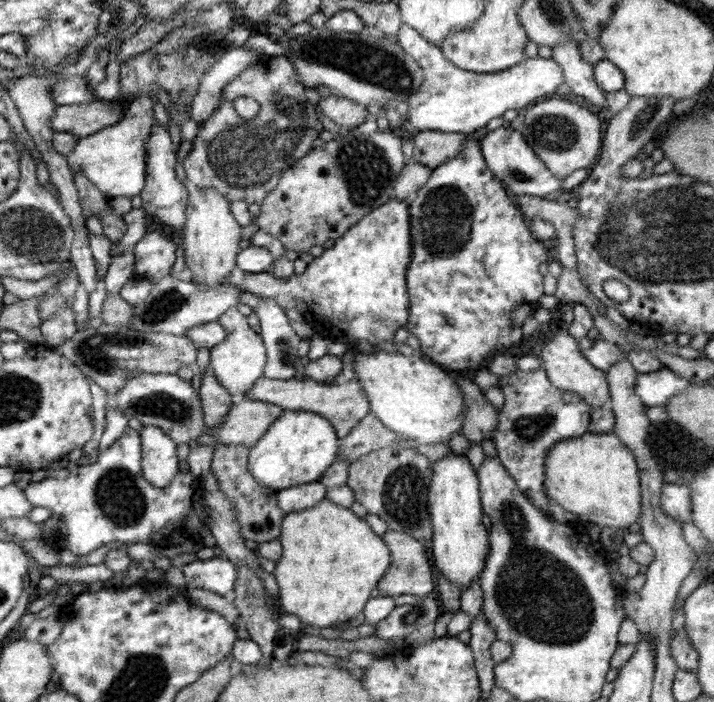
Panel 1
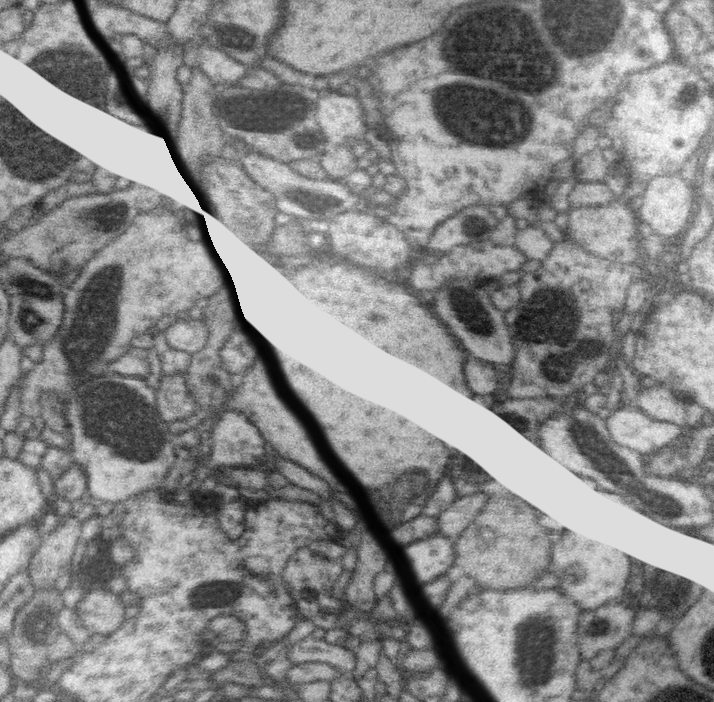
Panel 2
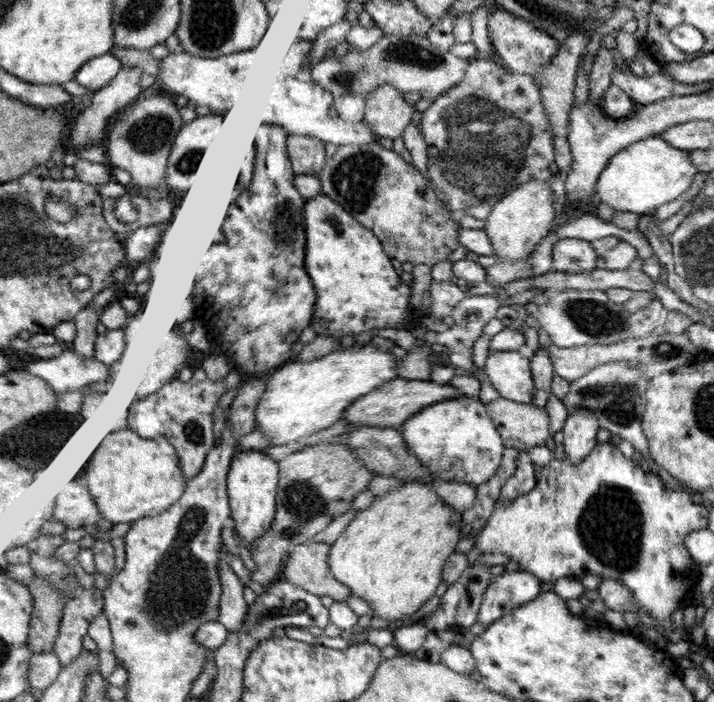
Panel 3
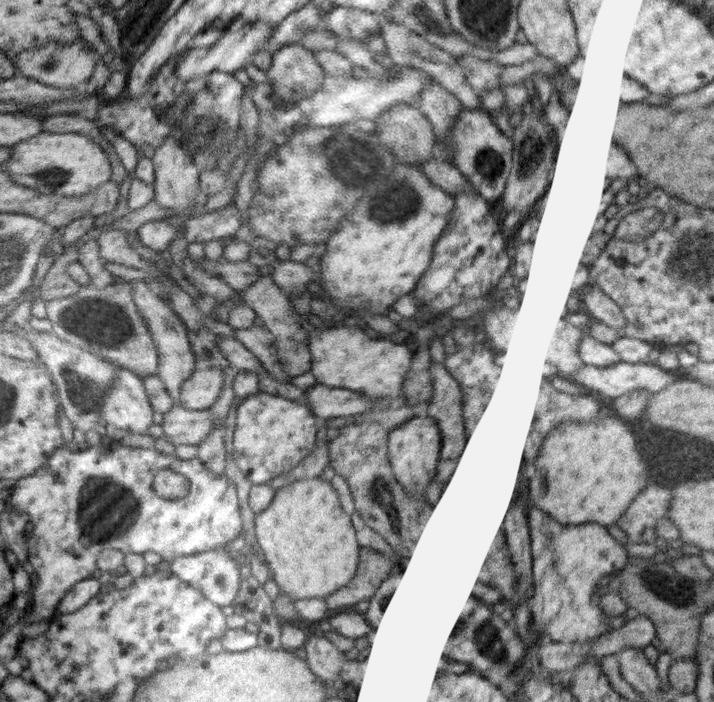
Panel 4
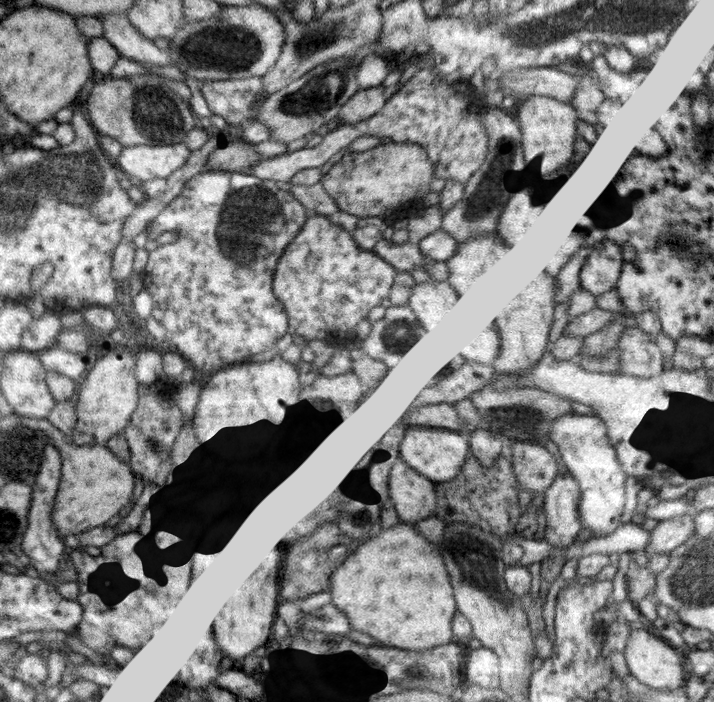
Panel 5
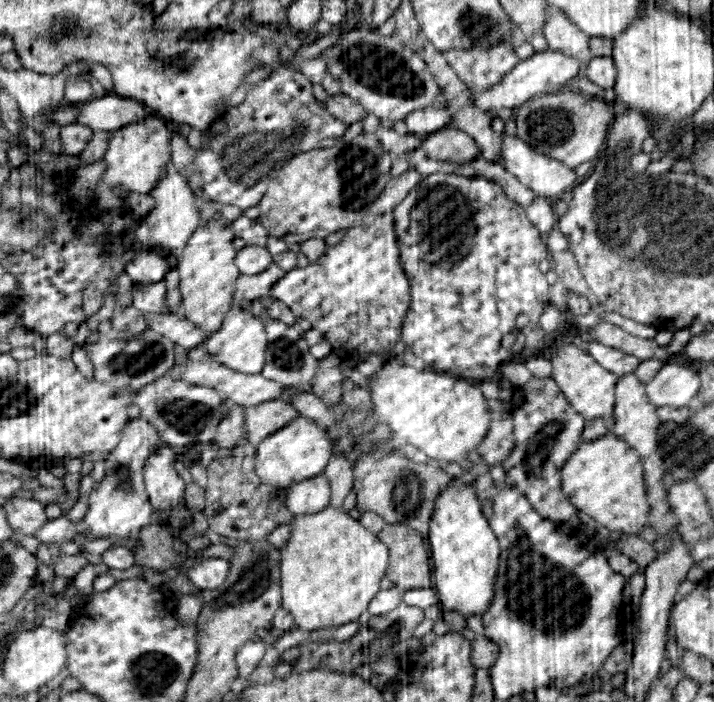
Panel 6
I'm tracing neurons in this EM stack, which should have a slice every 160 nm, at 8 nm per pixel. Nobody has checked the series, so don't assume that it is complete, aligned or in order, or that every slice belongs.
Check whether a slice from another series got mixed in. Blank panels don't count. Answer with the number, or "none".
2

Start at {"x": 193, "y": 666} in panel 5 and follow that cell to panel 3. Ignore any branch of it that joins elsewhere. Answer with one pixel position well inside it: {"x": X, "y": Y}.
{"x": 170, "y": 581}

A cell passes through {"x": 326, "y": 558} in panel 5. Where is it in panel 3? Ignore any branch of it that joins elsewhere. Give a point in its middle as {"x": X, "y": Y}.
{"x": 306, "y": 570}

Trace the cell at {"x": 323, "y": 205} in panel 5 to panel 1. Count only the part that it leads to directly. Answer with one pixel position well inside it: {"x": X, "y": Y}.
{"x": 415, "y": 176}

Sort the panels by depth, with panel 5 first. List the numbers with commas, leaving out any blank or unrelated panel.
5, 6, 1, 3, 4

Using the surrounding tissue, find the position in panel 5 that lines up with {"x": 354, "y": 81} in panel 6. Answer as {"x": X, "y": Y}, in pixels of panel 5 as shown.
{"x": 357, "y": 85}

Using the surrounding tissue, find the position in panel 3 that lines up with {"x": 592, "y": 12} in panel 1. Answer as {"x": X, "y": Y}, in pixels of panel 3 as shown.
{"x": 119, "y": 3}

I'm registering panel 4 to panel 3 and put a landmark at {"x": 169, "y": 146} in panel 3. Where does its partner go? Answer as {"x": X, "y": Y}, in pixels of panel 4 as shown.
{"x": 516, "y": 149}

